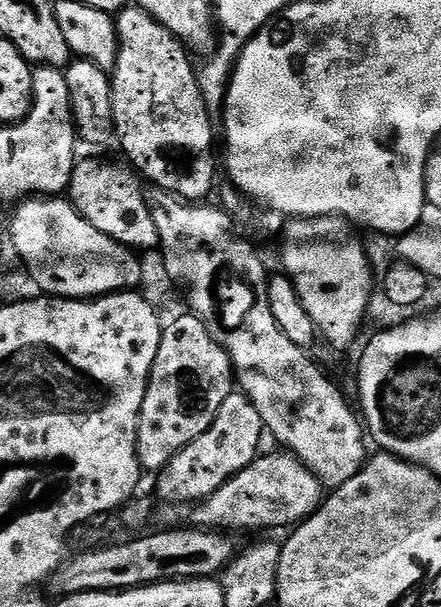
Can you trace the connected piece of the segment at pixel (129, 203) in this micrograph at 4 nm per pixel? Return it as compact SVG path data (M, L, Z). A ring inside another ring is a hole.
M84 160L73 169L71 199L77 205L77 211L91 222L91 226L130 250L156 249L159 244L157 221L154 213L149 213L149 208L145 205L145 196L141 193L140 186L121 168Z

